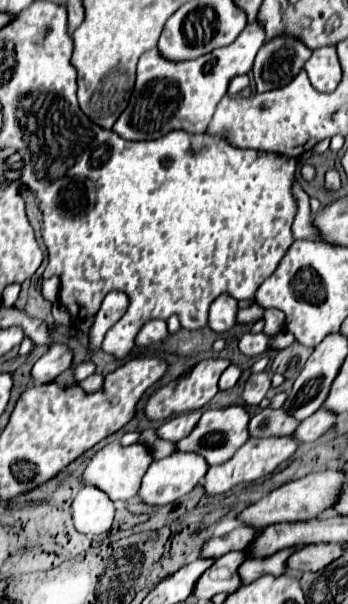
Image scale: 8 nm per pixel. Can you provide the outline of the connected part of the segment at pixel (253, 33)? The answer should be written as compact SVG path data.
M259 21L247 23L241 35L225 47L213 49L191 61L169 61L157 49L149 49L137 63L137 81L127 109L121 113L113 131L129 141L159 139L175 129L189 133L205 133L217 103L227 93L227 85L235 75L247 75L259 47L265 43L265 29Z

